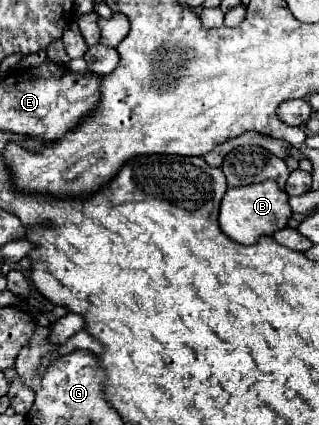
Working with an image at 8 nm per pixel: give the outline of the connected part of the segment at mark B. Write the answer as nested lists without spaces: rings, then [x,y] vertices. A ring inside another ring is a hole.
[[[266,180],[252,186],[234,186],[228,188],[222,204],[220,204],[220,230],[240,242],[240,244],[254,244],[260,236],[270,236],[276,230],[284,228],[288,224],[288,218],[292,216],[292,208],[288,206],[288,194],[276,186],[276,182]]]

